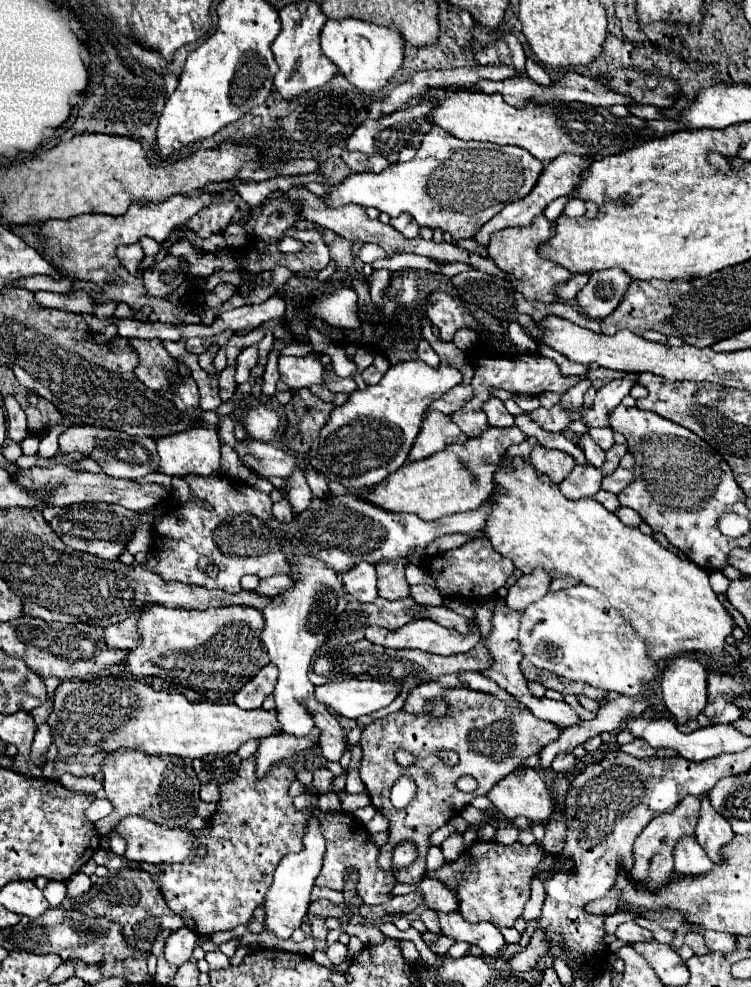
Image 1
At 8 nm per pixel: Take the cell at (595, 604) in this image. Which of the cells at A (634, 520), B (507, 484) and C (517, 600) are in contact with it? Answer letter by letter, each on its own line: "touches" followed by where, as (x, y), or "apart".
A: apart
B: touches (623, 618)
C: touches (535, 601)

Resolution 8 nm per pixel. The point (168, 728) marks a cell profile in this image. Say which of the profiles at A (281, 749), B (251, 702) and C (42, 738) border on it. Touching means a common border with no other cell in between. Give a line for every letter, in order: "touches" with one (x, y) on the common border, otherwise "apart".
A: touches (270, 734)
B: touches (244, 708)
C: touches (51, 732)

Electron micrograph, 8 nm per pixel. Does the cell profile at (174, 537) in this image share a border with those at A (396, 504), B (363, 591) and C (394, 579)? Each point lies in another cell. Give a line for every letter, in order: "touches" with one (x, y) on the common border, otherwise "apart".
A: touches (416, 514)
B: touches (356, 564)
C: touches (389, 560)

